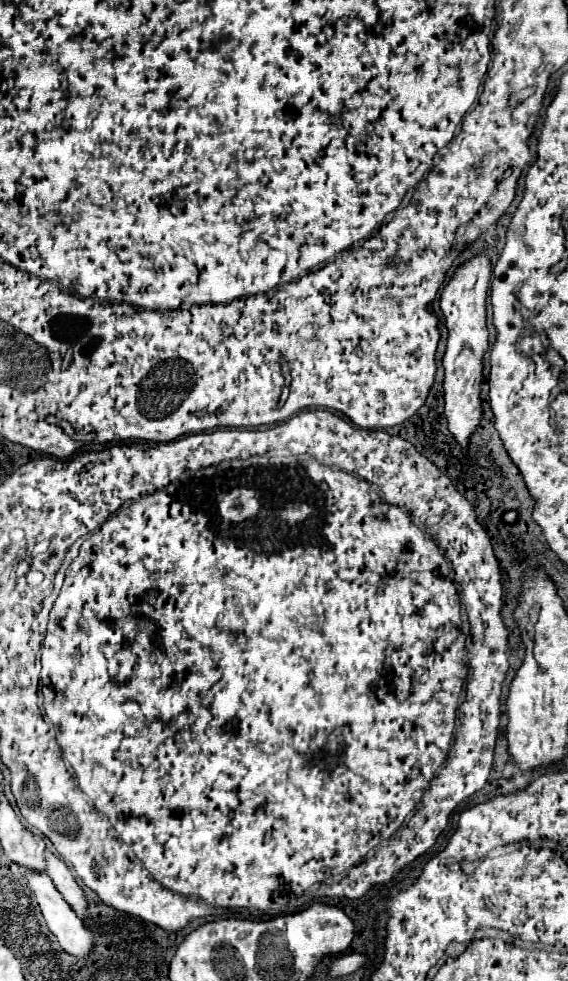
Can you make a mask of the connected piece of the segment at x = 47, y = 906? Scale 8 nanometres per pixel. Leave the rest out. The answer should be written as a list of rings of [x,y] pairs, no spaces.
[[[19,867],[19,871],[27,879],[39,903],[41,915],[49,931],[57,937],[59,945],[75,957],[89,955],[95,945],[93,933],[83,927],[83,921],[75,915],[75,911],[71,911],[61,893],[55,889],[53,881],[41,871],[27,871],[27,867]]]

